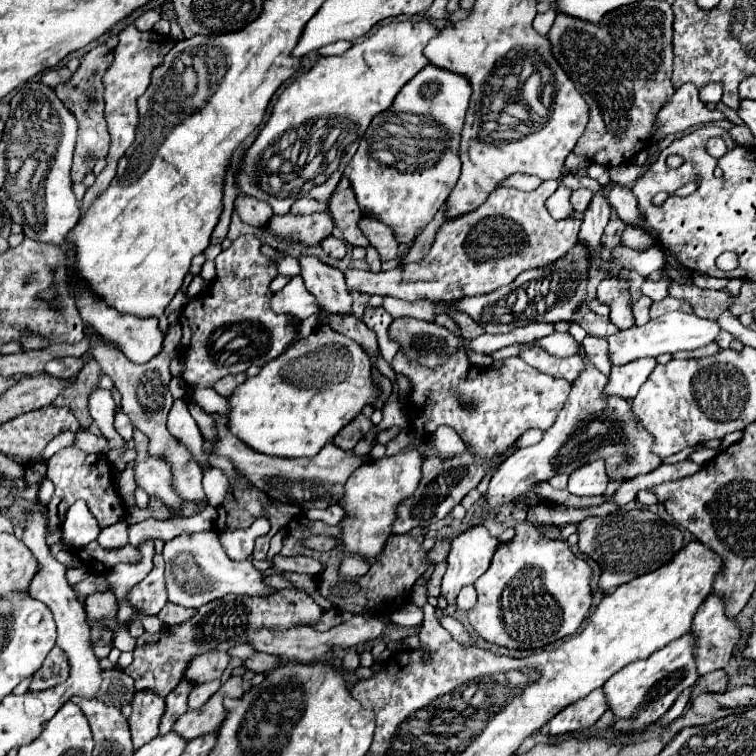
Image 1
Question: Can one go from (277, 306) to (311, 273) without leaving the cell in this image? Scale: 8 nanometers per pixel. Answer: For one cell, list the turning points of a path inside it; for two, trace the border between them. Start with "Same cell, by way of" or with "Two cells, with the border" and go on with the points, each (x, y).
Two cells, with the border (301, 276), (304, 280), (304, 285), (306, 286), (306, 289), (312, 295), (314, 295), (315, 302), (318, 304), (320, 312)

